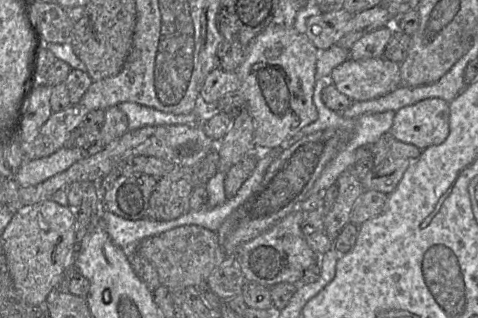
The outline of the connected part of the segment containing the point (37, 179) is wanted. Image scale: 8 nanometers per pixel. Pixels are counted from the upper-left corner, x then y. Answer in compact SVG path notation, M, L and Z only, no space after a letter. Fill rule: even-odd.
M62 147L47 157L25 160L14 180L25 187L36 186L66 171L83 158L83 149Z

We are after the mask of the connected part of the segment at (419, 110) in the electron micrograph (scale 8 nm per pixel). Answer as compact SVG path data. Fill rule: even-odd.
M429 98L399 109L390 132L397 140L424 150L447 139L449 119L449 103L440 98Z

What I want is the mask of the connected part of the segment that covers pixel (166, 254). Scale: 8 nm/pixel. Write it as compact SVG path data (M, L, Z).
M197 225L180 226L145 238L134 253L148 260L156 268L161 285L171 290L197 286L207 281L210 274L226 259L217 233Z

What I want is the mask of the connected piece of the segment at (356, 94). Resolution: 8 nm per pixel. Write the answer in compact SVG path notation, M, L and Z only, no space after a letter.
M384 57L367 60L353 60L349 58L333 69L330 75L330 82L352 102L377 99L401 86L400 64Z

